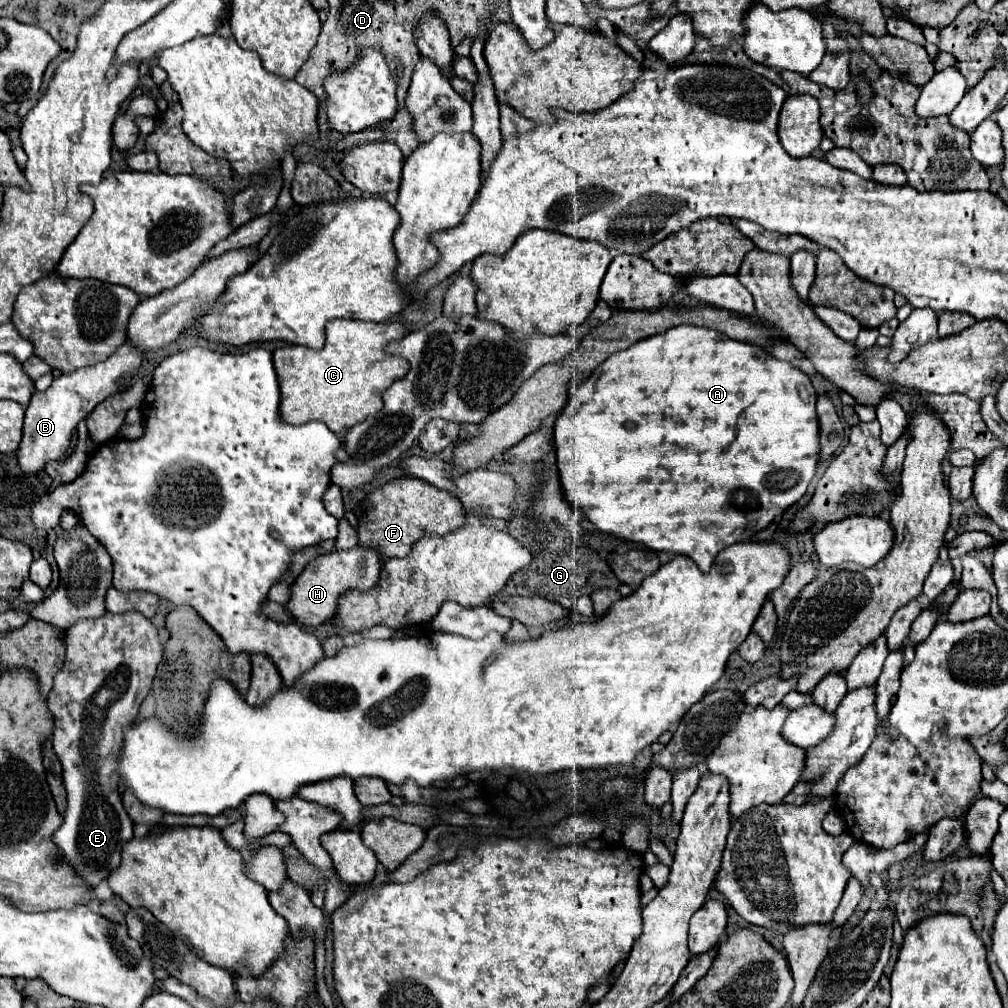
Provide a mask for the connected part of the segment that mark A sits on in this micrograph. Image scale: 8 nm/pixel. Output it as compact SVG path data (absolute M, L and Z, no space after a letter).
M672 327L660 335L652 335L640 343L610 355L604 365L596 367L592 379L586 379L570 395L568 405L562 409L554 423L554 443L558 459L559 480L567 501L578 507L584 517L596 527L596 531L644 545L652 551L670 551L690 557L700 571L708 573L718 551L732 543L748 541L758 531L768 527L778 515L794 505L804 493L818 467L818 415L816 415L816 391L800 369L786 361L772 359L762 347L742 343L720 335L706 327Z

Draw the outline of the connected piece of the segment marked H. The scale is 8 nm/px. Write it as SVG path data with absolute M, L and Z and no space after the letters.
M360 545L348 549L348 551L332 551L328 555L316 557L304 571L298 575L298 579L290 585L290 599L286 603L288 613L292 619L304 627L318 627L324 621L330 621L338 607L338 597L348 591L366 591L372 589L378 581L382 563L374 549L364 549Z

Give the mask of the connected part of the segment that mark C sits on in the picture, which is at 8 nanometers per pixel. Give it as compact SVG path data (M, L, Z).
M334 319L334 321L330 321L330 323L326 325L326 345L324 345L322 349L310 349L310 347L300 347L300 345L286 345L286 347L276 349L276 351L272 353L272 361L274 361L274 369L278 371L276 377L278 377L278 387L280 387L280 417L282 417L286 423L290 423L290 425L302 425L302 423L308 423L308 421L318 419L318 421L324 421L330 431L342 433L344 429L350 429L350 427L362 423L366 417L376 415L376 413L382 409L382 399L380 399L382 391L388 389L396 379L404 377L404 373L408 371L408 363L406 363L404 359L400 359L400 357L386 355L386 353L384 353L384 347L386 347L390 341L394 341L394 339L402 339L408 331L410 331L410 327L404 325L404 323L368 323L368 321Z

